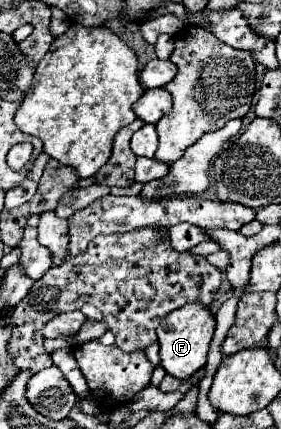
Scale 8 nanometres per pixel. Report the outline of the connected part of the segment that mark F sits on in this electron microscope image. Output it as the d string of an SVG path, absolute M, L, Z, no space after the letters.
M199 301L183 305L181 309L175 309L169 315L165 315L159 329L157 329L159 345L161 345L159 355L161 355L163 369L177 379L187 379L195 371L205 367L209 343L213 339L213 331L215 331L215 315L211 313L211 309L203 307Z

